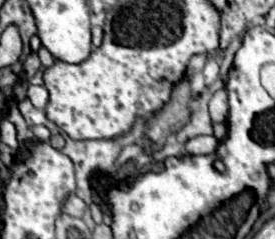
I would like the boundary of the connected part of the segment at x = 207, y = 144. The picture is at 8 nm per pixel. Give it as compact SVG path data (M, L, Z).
M195 136L185 144L187 154L211 154L215 148L217 148L215 136Z

